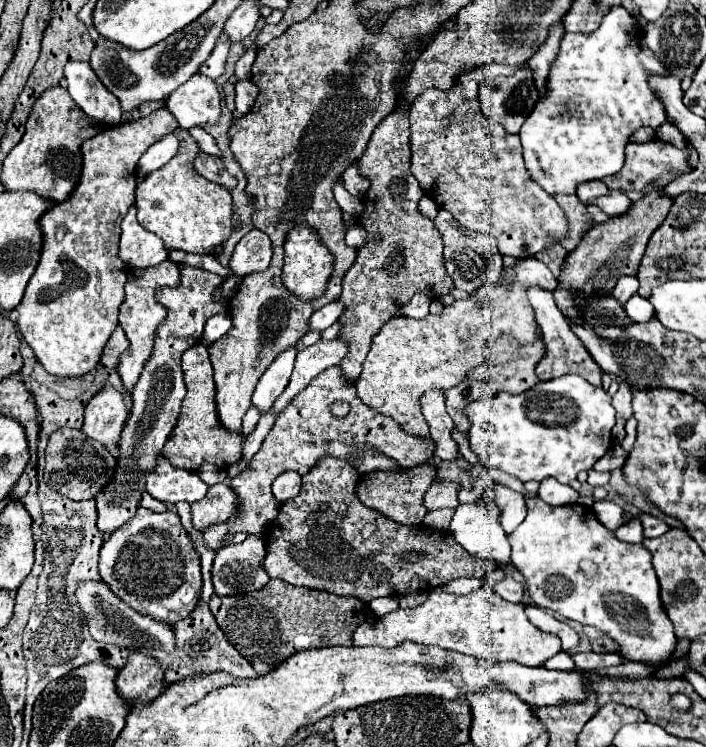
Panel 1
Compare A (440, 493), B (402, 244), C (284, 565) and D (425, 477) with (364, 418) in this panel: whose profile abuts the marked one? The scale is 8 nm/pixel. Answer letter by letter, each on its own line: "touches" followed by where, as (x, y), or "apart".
A: apart
B: touches (343, 374)
C: touches (335, 458)
D: touches (417, 464)

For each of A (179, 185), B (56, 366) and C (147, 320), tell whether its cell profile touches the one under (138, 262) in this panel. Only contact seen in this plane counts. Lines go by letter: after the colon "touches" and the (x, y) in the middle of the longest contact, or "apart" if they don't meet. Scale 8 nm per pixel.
A: touches (149, 230)
B: touches (120, 235)
C: touches (148, 267)

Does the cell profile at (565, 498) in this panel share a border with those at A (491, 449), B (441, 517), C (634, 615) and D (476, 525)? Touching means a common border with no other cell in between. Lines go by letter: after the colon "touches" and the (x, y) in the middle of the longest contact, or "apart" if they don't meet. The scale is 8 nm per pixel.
A: touches (556, 479)
B: apart
C: touches (554, 505)
D: apart

